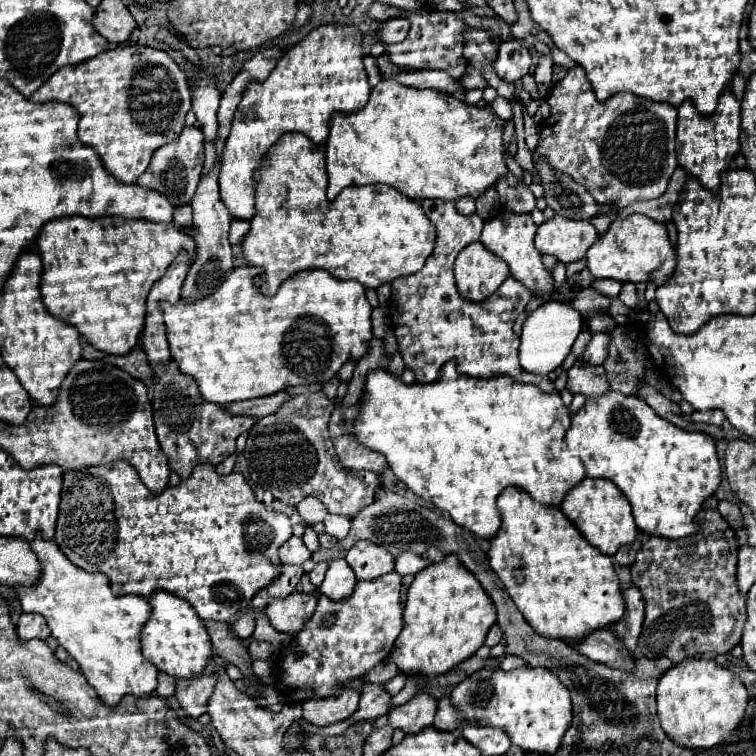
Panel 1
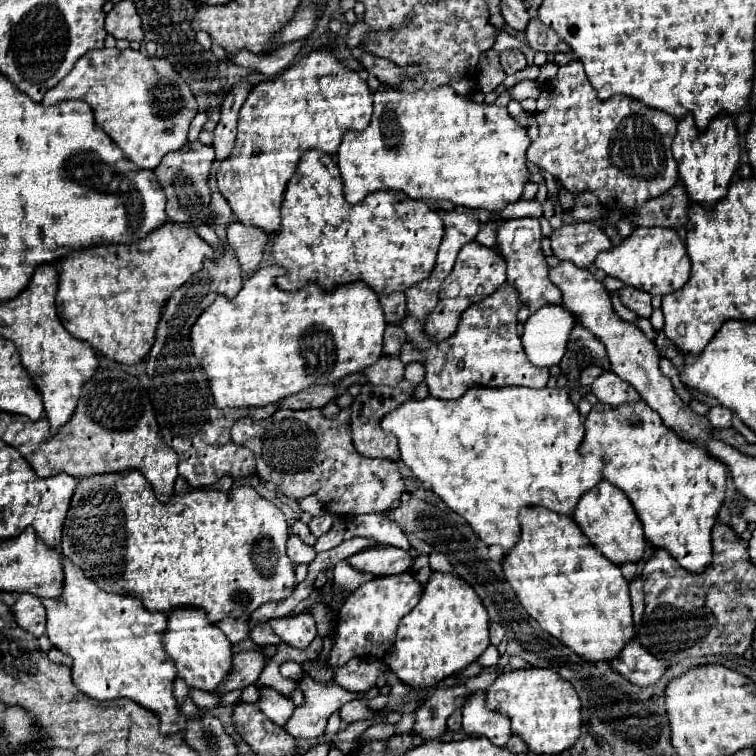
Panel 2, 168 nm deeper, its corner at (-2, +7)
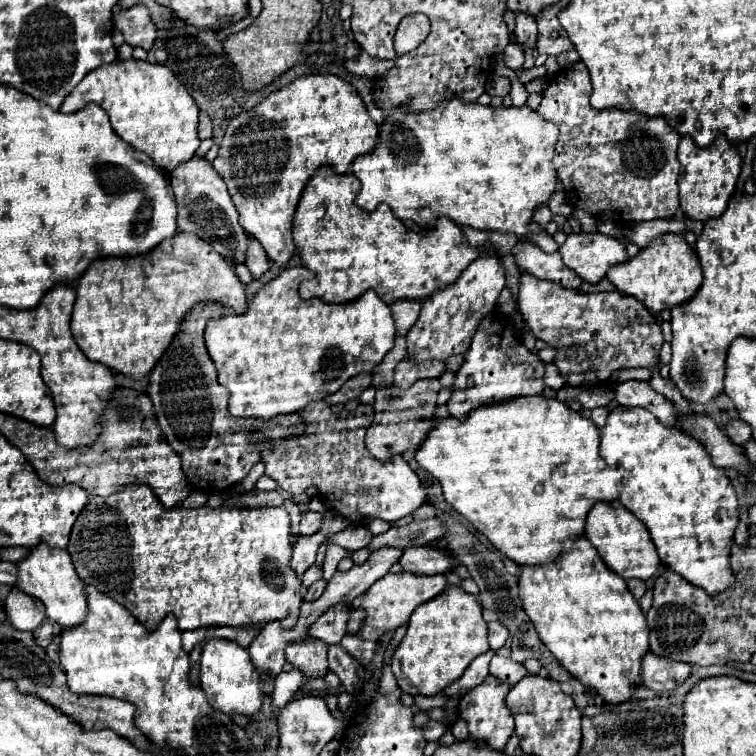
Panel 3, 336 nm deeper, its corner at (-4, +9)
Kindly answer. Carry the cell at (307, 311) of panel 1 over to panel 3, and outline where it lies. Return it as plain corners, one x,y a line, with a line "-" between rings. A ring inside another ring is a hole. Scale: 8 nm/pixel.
304,266
286,268
278,278
260,288
248,304
246,314
232,314
208,322
204,334
206,348
218,368
218,382
230,390
232,416
270,420
282,414
302,412
310,402
318,402
328,394
338,392
346,380
360,372
370,372
394,346
396,328
390,306
382,302
374,290
368,290
350,304
326,304
316,298
304,302
298,296
298,286
308,278
314,278
314,272

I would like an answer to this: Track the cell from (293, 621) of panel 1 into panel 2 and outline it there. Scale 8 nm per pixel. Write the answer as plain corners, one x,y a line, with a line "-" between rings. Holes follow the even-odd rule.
304,610
298,614
288,614
282,618
272,618
270,626
280,636
280,640
284,640
290,646
300,648
300,650
304,650
316,638
314,616
310,610

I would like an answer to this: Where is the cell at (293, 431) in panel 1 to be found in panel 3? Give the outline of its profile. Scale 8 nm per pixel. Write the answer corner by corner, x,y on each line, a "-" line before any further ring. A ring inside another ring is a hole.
342,414
342,418
330,420
328,424
308,422
304,436
292,436
278,446
274,446
272,442
260,442
260,448
264,452
262,462
266,464
266,476
274,478
278,486
288,494
302,494
310,486
316,486
320,494
324,496
328,508
334,512
340,512
344,518
352,522
362,520
362,518
372,518
372,516
386,520
386,522
394,522
402,516
414,514
420,506
426,504
426,490
420,478
402,458
402,454
396,454
394,458
386,462
380,462
374,456
370,456
370,452
364,446
364,434
366,434
364,426
352,428
352,414
-
368,458
370,458
370,468
360,468
364,466
364,462
368,462

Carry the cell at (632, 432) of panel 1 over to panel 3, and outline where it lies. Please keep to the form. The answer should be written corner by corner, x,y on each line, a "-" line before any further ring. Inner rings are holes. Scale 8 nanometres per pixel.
622,406
610,412
608,422
602,428
599,454
608,466
610,478
620,480
620,502
646,524
660,560
666,566
686,582
708,590
710,596
726,592
736,584
730,566
730,546
734,544
734,530
740,520
740,504
730,478
722,468
712,464
706,448
696,438
678,428
664,426
644,408

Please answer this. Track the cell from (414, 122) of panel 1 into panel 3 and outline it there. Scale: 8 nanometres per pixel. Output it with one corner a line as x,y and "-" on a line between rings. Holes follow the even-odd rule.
454,98
440,104
436,110
422,114
406,114
402,108
392,108
380,128
378,146
374,152
360,156
352,164
352,174
362,182
356,204
366,212
376,210
378,204
388,204
396,218
412,220
422,228
432,228
440,216
446,216
456,224
474,230
504,232
516,234
516,238
528,238
528,224
532,222
534,210
538,206
546,206
556,190
556,140
558,128
528,106
490,108
480,104
464,104

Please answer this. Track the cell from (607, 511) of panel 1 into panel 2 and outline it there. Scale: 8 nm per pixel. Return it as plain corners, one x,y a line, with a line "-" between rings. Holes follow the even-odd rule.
602,480
594,490
588,490
580,500
578,506
574,508
572,518
576,524
582,528
582,532
588,536
592,546
600,550
610,562
622,564
622,562
636,562
644,554
644,532
642,524
630,506
630,500
610,482

